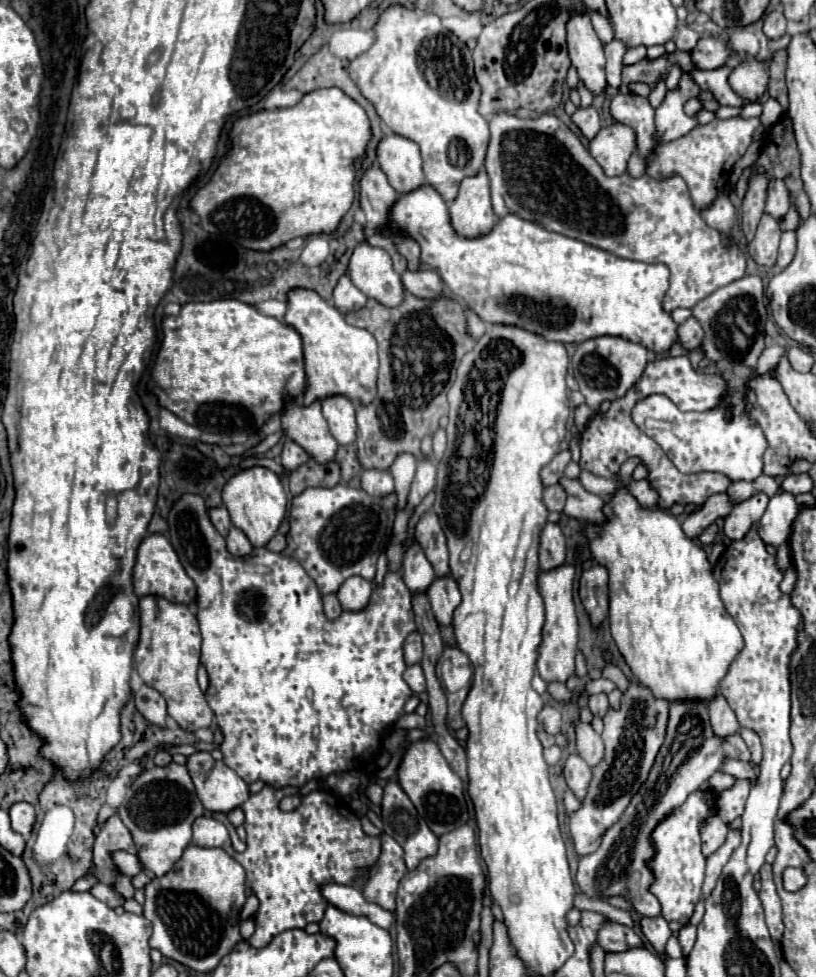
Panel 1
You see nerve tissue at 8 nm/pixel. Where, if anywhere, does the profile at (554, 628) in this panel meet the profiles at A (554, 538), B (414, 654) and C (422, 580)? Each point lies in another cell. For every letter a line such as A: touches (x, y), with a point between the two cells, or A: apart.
A: touches (552, 568)
B: apart
C: apart

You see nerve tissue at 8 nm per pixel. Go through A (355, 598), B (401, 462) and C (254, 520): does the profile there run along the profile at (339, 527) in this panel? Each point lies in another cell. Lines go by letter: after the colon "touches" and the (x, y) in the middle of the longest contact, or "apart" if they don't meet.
A: touches (352, 576)
B: touches (397, 498)
C: touches (288, 506)

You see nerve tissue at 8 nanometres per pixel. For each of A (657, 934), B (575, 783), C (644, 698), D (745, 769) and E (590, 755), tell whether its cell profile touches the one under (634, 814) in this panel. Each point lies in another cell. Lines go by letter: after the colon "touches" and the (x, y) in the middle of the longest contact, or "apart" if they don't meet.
A: touches (650, 917)
B: apart
C: touches (639, 788)
D: touches (733, 759)
E: apart

